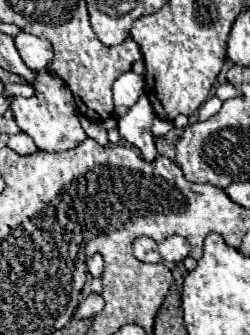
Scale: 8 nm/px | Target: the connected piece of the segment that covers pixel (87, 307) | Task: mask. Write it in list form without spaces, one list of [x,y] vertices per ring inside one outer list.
[[[92,293],[92,295],[88,295],[88,297],[86,297],[78,307],[76,307],[74,317],[76,317],[76,319],[94,317],[94,315],[98,315],[102,309],[104,309],[104,299],[102,299],[100,295]]]

